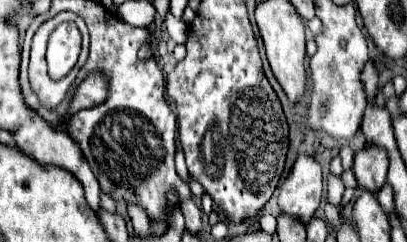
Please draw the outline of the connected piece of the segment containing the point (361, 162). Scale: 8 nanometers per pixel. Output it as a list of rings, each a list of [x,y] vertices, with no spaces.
[[[368,145],[364,151],[356,153],[354,157],[354,175],[358,185],[368,193],[378,193],[386,183],[388,171],[388,155],[382,147]]]

